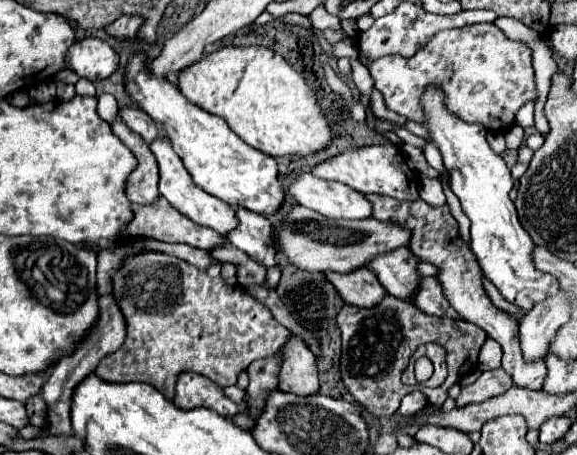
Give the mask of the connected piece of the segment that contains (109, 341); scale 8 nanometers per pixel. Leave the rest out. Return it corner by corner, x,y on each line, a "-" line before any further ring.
105,294
101,296
99,300
99,306
101,306
101,318
99,318
99,324
89,332
89,336
83,340
83,344
79,344
79,348
75,350
75,354
67,356
65,360
61,358
59,364
53,368
49,380
45,382
43,386
43,400
47,402
47,408
49,408
49,428
45,430
47,434
51,436
59,436
59,434
71,434
71,396
75,392
75,384
79,384
81,380
85,380
89,374
95,372
99,360
103,360
105,356
109,356
111,352
119,350
123,340
125,340
125,320
123,320
123,312
119,312
119,304
115,304
115,296
111,294

